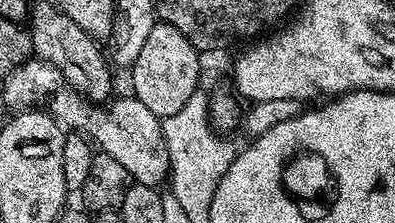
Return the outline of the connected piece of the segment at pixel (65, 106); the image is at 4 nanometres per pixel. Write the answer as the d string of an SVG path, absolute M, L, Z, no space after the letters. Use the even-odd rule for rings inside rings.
M62 88L49 100L49 112L64 129L82 132L104 154L118 160L132 181L138 185L156 189L167 179L170 157L163 138L161 119L144 107L143 102L126 96L108 105L94 104L77 90Z

